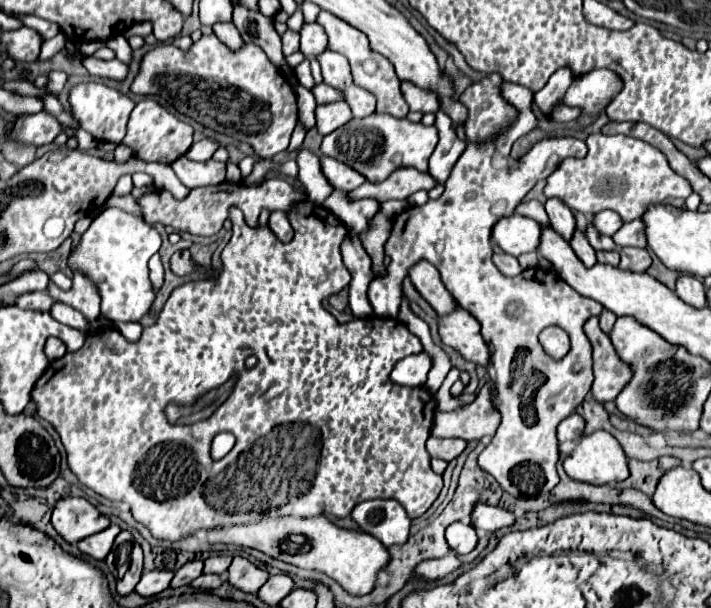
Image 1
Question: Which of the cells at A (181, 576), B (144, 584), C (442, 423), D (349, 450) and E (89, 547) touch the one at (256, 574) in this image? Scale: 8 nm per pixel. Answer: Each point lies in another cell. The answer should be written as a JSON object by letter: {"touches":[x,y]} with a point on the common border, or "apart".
{"A":"apart","B":"apart","C":"apart","D":"apart","E":"apart"}

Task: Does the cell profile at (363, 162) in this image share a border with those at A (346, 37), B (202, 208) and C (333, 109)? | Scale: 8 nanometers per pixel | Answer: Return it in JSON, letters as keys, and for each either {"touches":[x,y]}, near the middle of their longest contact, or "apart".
{"A":{"touches":[390,115]},"B":"apart","C":{"touches":[338,127]}}

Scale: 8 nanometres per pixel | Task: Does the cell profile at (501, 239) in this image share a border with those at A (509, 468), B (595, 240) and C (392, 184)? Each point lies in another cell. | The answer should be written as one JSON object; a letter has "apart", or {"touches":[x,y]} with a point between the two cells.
{"A":{"touches":[494,224]},"B":"apart","C":"apart"}

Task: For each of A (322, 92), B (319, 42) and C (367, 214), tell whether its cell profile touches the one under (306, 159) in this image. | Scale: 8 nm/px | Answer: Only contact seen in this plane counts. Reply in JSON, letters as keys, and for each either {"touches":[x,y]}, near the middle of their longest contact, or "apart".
{"A":"apart","B":"apart","C":{"touches":[328,197]}}

